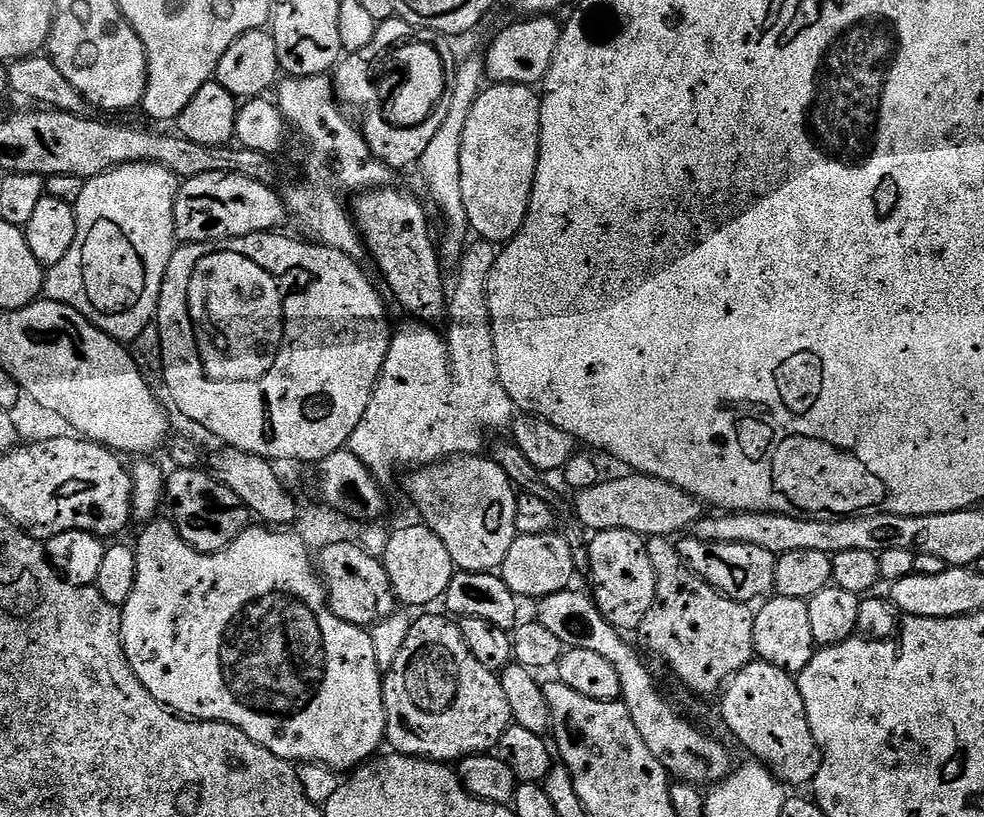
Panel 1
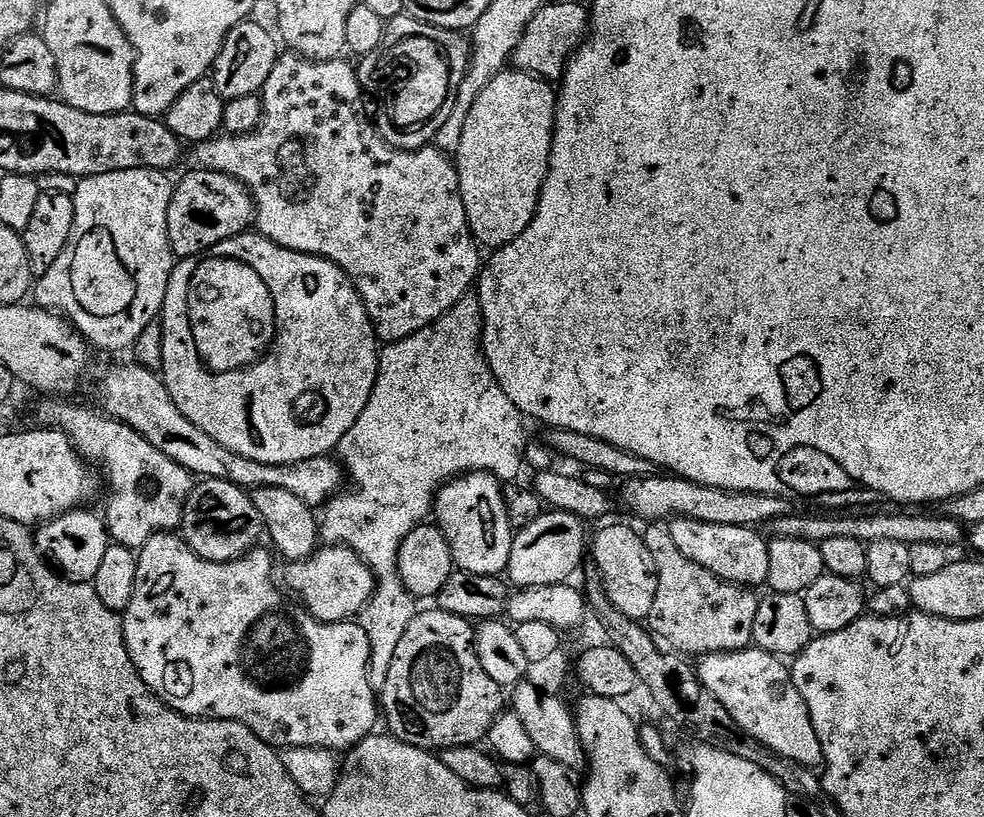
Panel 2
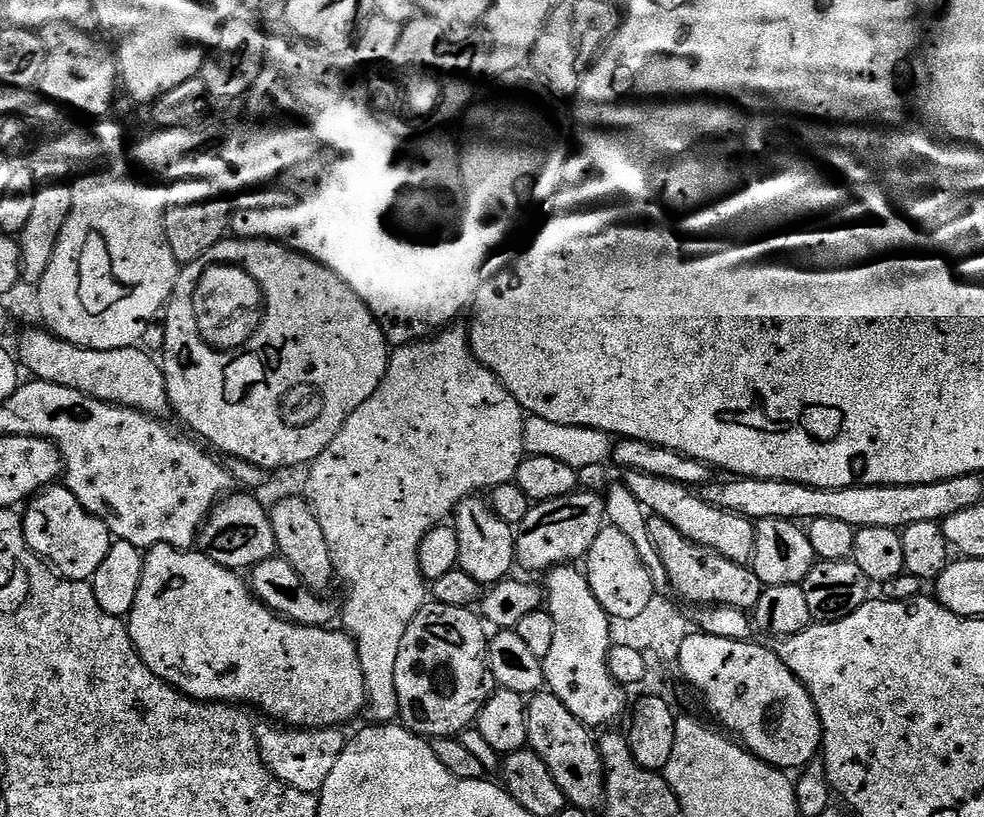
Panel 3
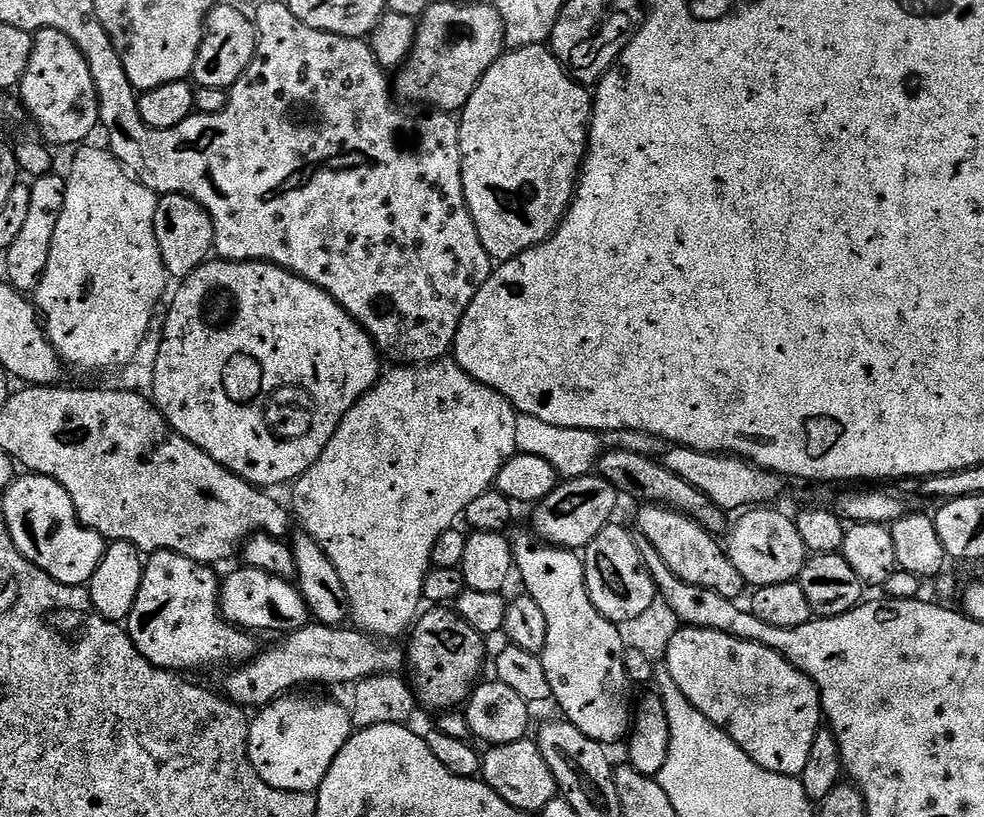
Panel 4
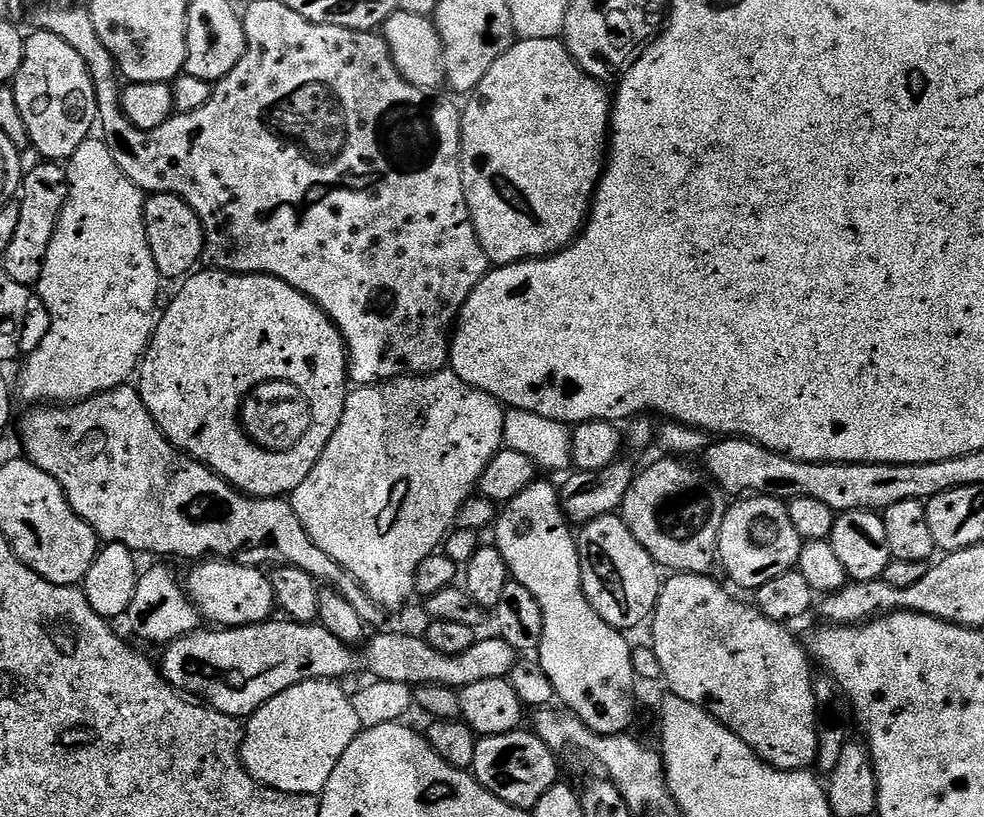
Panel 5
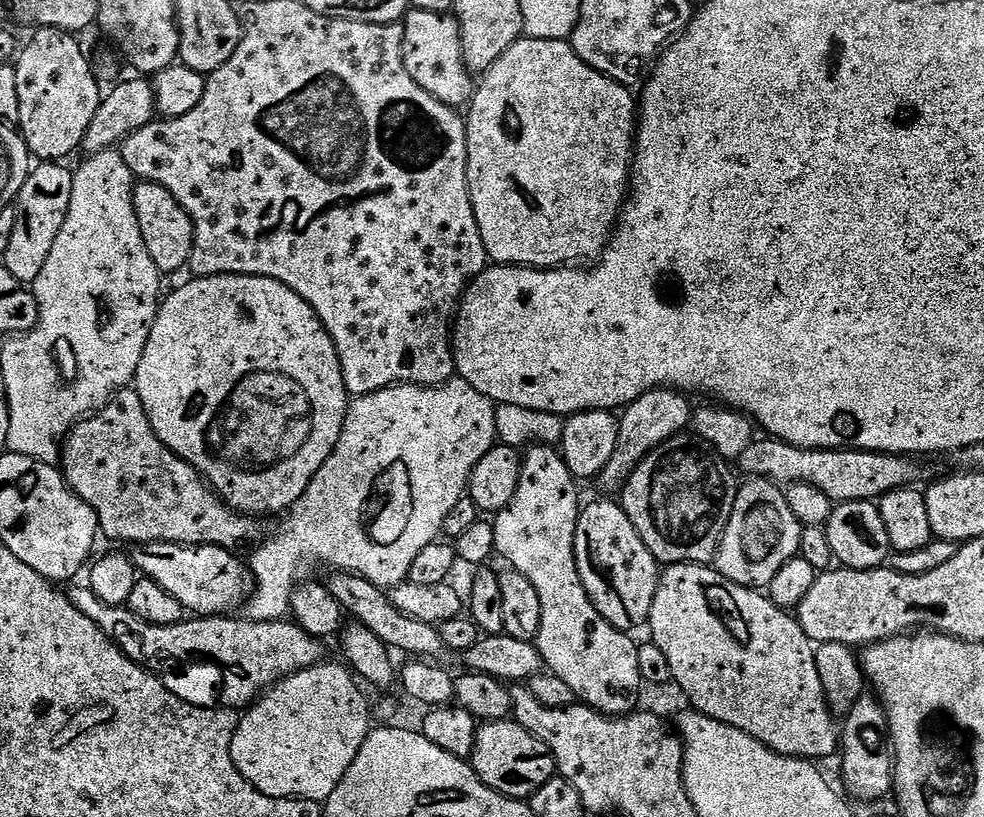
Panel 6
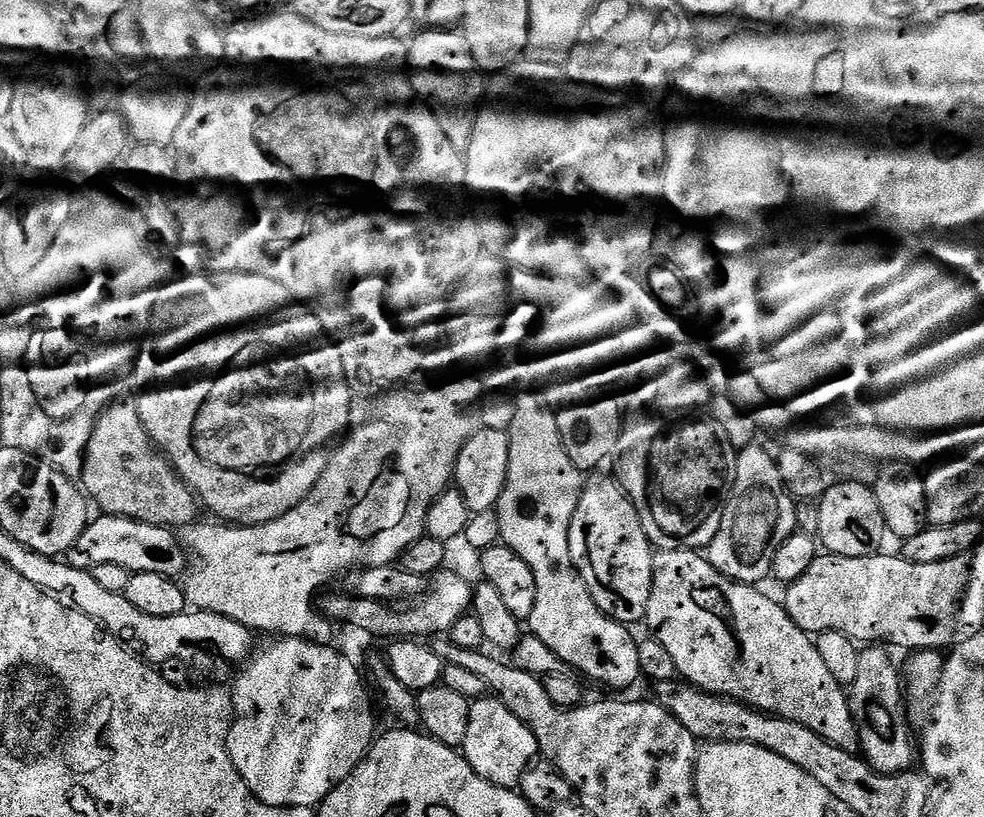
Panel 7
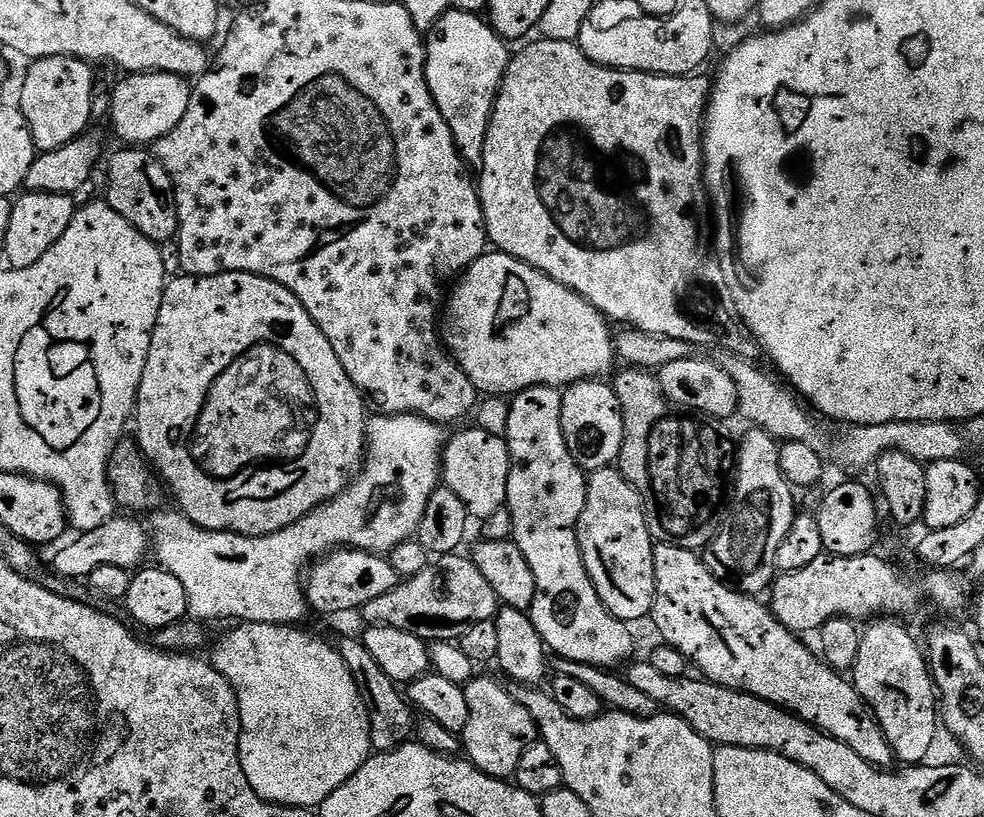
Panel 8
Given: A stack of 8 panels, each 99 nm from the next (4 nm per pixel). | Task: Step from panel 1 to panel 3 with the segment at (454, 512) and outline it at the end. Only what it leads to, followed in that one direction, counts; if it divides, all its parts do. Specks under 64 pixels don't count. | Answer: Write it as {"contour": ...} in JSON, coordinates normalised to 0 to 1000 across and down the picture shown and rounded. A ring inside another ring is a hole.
{"contour":[[[477,610],[470,613],[461,628],[461,645],[465,654],[466,699],[478,703],[478,707],[490,717],[517,709],[519,700],[516,699],[524,690],[522,646],[500,628],[500,618],[495,611]]]}

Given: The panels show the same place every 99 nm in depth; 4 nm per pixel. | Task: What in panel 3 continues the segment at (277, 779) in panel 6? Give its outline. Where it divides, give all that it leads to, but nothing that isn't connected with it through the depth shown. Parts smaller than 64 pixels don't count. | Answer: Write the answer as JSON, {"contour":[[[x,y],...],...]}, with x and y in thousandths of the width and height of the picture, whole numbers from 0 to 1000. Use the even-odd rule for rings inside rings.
{"contour":[[[292,889],[276,890],[280,891],[260,891],[260,907],[268,936],[280,949],[280,953],[293,963],[304,969],[323,972],[331,952],[335,952],[335,942],[339,942],[350,917],[352,901],[349,901],[349,895],[340,891],[302,894]]]}

